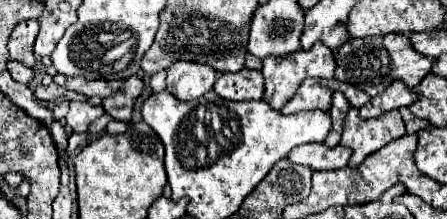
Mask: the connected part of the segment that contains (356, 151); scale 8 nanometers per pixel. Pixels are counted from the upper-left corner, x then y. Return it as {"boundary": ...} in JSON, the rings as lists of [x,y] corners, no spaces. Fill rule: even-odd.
{"boundary":[[[350,108],[350,112],[344,118],[344,132],[342,132],[340,144],[352,150],[352,158],[348,166],[356,168],[362,164],[362,160],[368,154],[380,150],[384,144],[404,134],[406,134],[406,128],[398,110],[390,110],[378,118],[362,120],[358,116],[358,108]]]}

